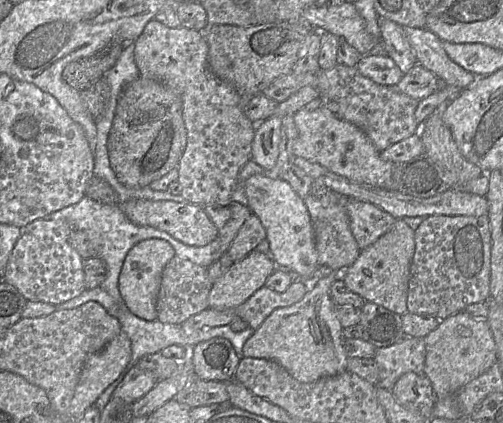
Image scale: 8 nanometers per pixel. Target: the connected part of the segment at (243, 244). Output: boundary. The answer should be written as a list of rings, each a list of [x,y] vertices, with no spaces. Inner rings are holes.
[[[251,214],[238,231],[227,252],[234,262],[240,261],[264,240],[266,240],[265,228],[260,219]]]

